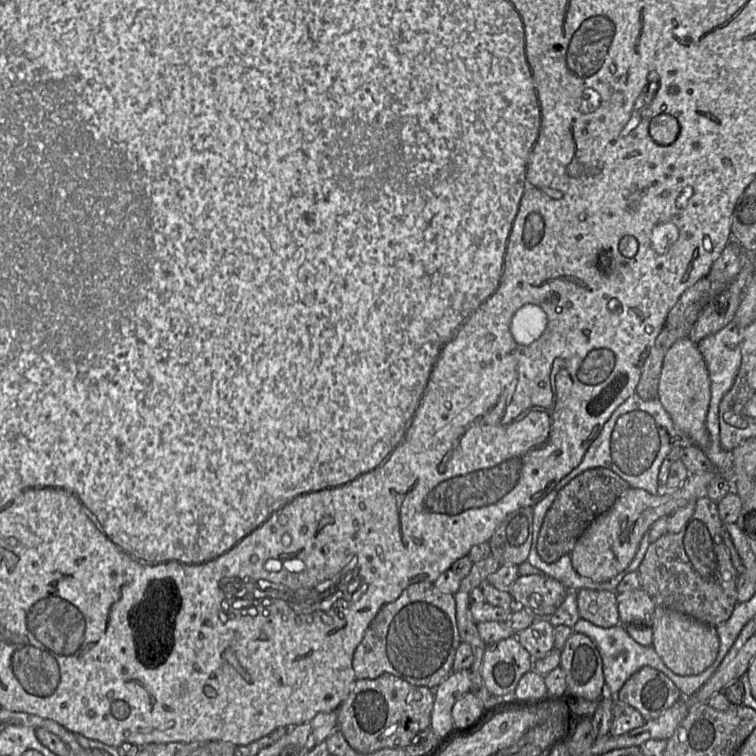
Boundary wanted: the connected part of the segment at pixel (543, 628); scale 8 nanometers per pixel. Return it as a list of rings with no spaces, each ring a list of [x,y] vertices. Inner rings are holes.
[[[535,619],[529,627],[515,635],[535,661],[554,649],[553,631],[554,626],[547,619]]]

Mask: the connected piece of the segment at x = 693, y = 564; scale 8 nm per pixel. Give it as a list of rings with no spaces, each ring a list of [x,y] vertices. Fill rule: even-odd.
[[[707,496],[698,498],[692,517],[679,532],[666,533],[648,547],[637,571],[640,577],[640,589],[649,595],[656,607],[676,610],[713,627],[727,621],[738,603],[736,584],[740,573],[732,563],[725,542],[725,532],[717,502]]]

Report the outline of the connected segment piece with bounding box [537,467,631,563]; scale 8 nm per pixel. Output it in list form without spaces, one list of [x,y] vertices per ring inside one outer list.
[[[603,467],[587,469],[582,474],[572,479],[559,491],[544,517],[537,539],[537,553],[539,557],[546,563],[554,563],[565,554],[570,554],[577,540],[581,537],[591,522],[607,511],[628,488],[631,487],[624,479],[613,471]]]

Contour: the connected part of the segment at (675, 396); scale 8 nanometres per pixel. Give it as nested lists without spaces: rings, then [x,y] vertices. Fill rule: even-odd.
[[[682,338],[667,351],[658,386],[658,398],[675,426],[700,448],[707,448],[710,435],[706,418],[710,402],[710,380],[706,363],[697,343]]]

